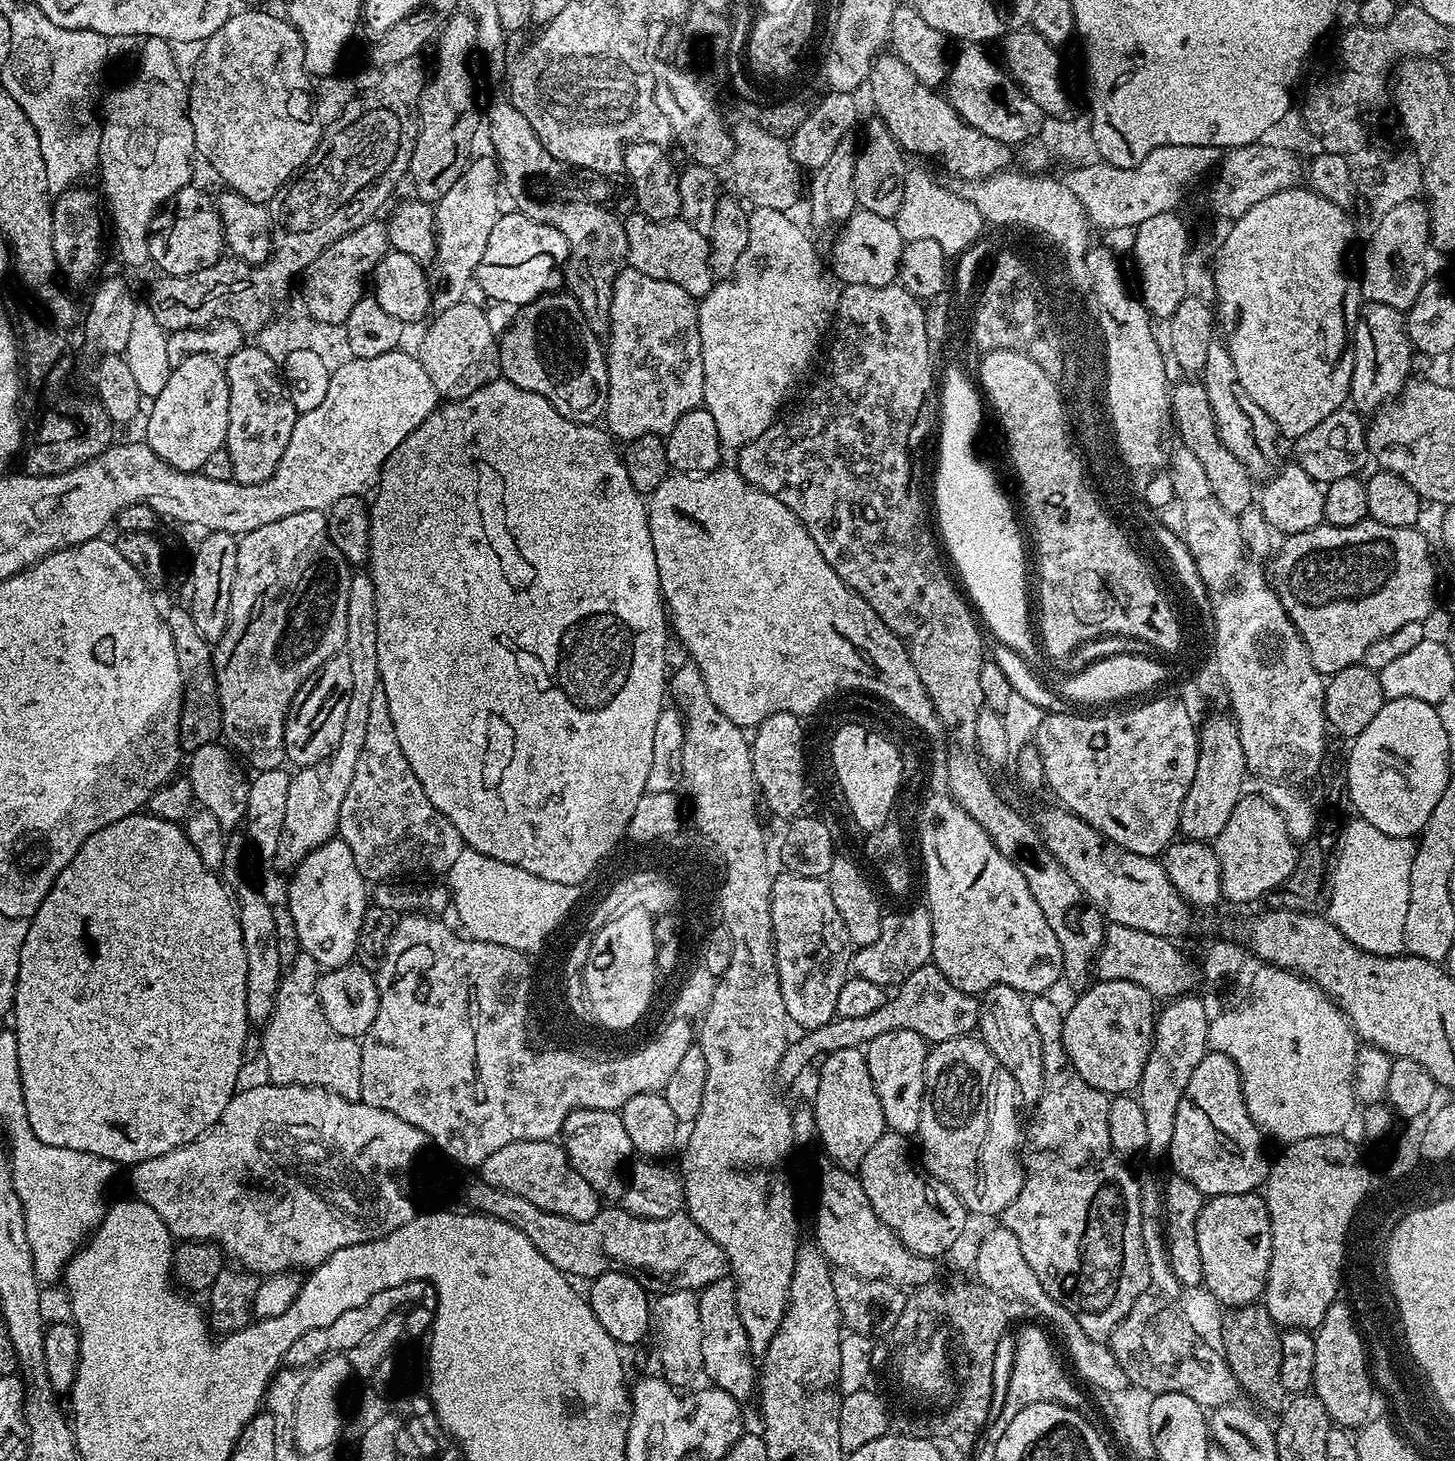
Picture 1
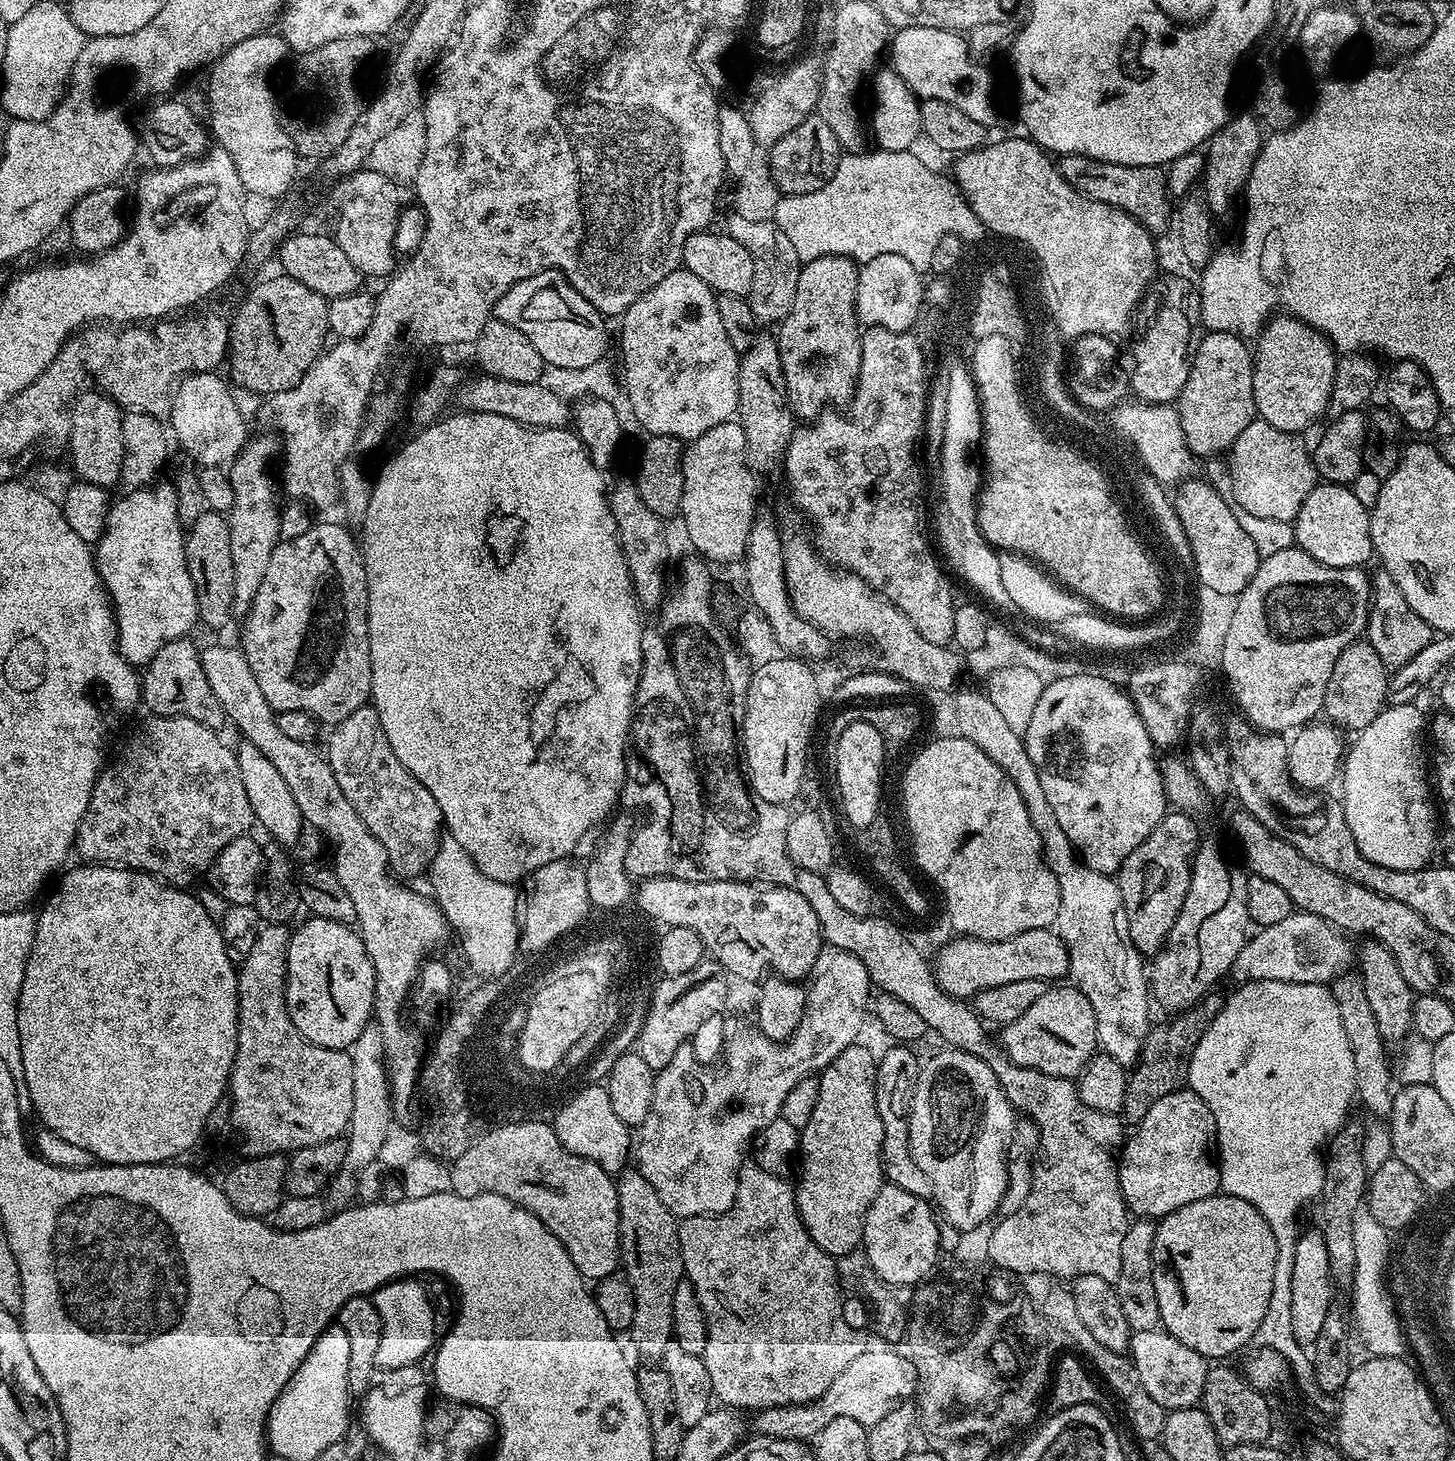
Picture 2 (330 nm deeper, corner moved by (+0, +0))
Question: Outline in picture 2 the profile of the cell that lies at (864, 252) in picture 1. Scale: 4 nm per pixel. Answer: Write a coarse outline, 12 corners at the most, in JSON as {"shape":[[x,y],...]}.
{"shape":[[898,254],[859,265],[856,319],[909,331],[919,274]]}

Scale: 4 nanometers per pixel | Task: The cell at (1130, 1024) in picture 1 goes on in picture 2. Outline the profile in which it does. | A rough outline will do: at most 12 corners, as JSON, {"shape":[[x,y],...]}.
{"shape":[[1049,987],[998,1040],[1018,1066],[1072,1080],[1097,1055],[1094,1006]]}

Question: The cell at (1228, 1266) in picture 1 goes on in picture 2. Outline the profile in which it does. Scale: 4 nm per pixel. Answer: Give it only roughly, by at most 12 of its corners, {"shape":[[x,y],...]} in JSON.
{"shape":[[1242,1198],[1156,1224],[1163,1331],[1212,1362],[1248,1348],[1278,1246]]}

